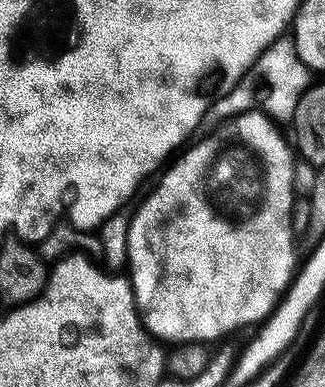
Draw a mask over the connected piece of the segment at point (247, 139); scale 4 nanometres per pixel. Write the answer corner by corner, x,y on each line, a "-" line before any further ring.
252,112
241,113
238,117
223,122
214,133
207,134
202,141
194,140
156,178
156,181
158,180
157,186
146,195
145,202
137,210
132,210
129,219
129,234
127,235
127,251
129,252
127,276
130,285
133,287
133,298
137,304
137,311
141,314
141,322
144,323
145,330
162,342
199,341
202,343
217,343
225,339
220,339
220,337
225,337
228,333
243,328
244,325
254,324
253,326
256,326
258,323
264,322
278,306
282,294
289,288
295,270
298,268
299,257
297,259
297,249
293,246
293,201
295,202
293,166
295,164
295,153
287,140
286,134
284,137
277,130
280,129
278,122
274,121
268,113

